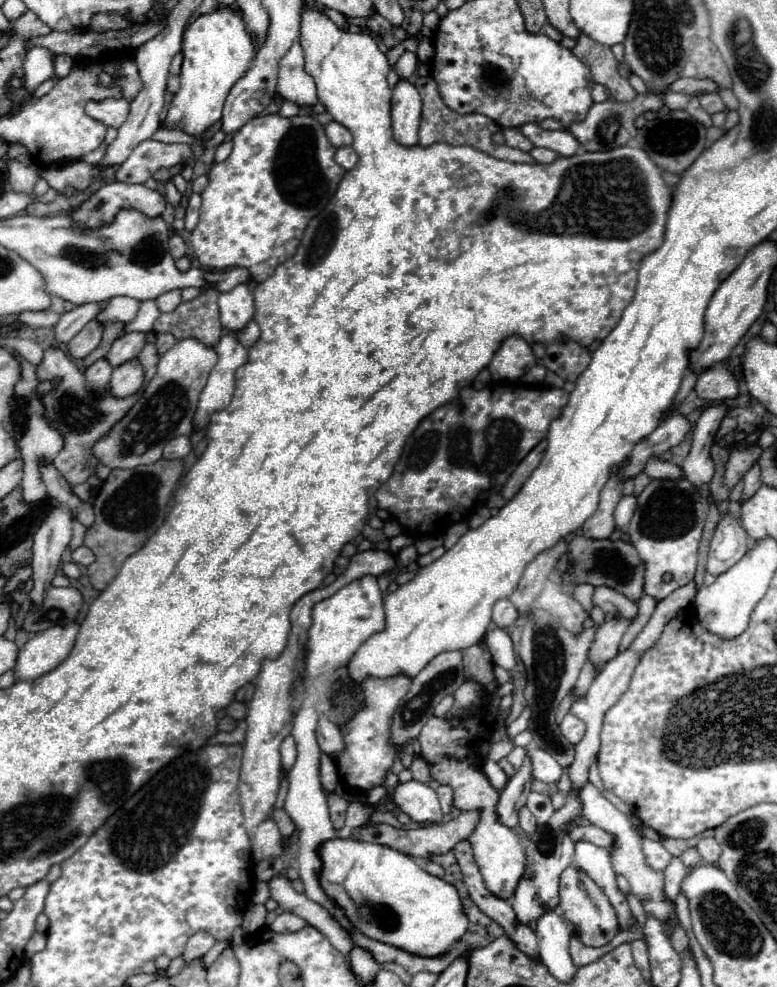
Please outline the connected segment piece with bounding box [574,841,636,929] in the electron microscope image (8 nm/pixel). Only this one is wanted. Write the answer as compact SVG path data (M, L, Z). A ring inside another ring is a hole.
M578 841L576 843L576 855L574 855L574 865L578 865L584 873L590 875L590 879L604 889L604 895L610 899L612 907L616 909L616 917L620 921L622 929L628 929L636 923L636 919L630 913L626 897L620 893L616 885L616 873L610 863L610 853L608 849L596 847L588 841Z

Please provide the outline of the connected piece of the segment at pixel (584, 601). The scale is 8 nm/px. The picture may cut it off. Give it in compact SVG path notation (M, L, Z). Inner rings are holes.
M586 583L574 587L574 597L576 597L576 601L580 601L580 605L584 605L584 611L588 615L592 611L592 593L594 593L594 587L586 585Z

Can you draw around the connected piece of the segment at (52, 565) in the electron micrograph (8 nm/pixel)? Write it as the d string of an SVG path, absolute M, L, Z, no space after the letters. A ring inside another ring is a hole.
M54 507L46 519L42 521L40 529L34 533L34 547L32 547L32 581L34 587L30 591L30 601L40 605L46 597L50 581L56 575L60 555L70 543L72 537L72 515L64 507Z

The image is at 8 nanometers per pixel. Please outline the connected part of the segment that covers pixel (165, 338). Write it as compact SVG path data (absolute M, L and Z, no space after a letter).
M158 333L156 335L156 347L158 347L158 355L164 355L172 345L176 343L176 339L172 337L172 333Z

